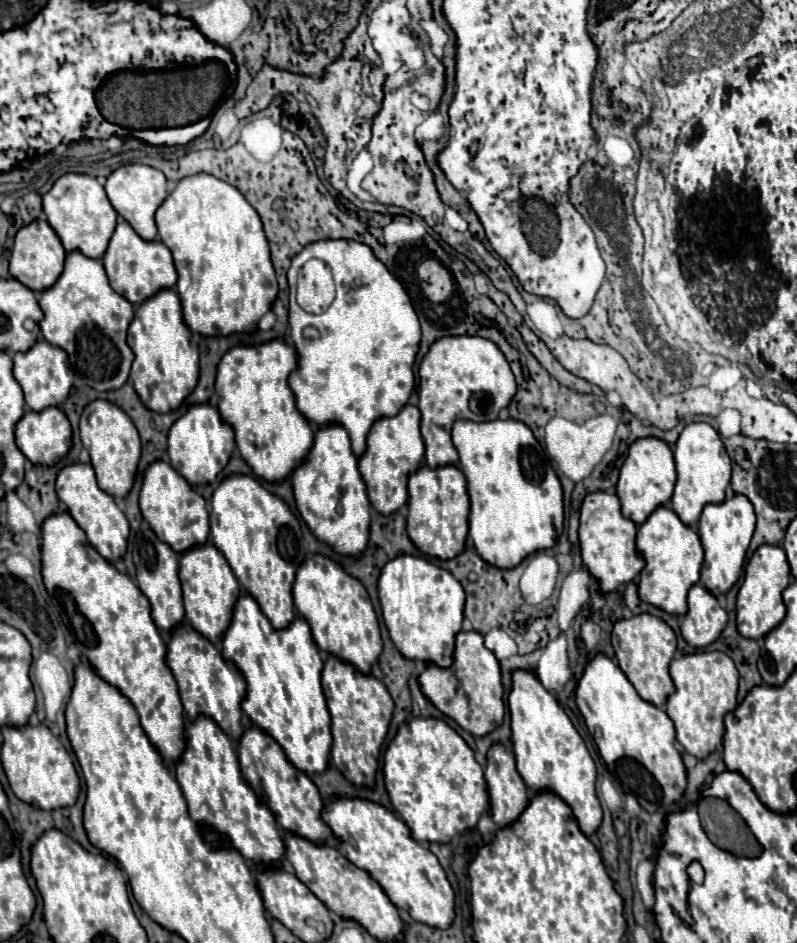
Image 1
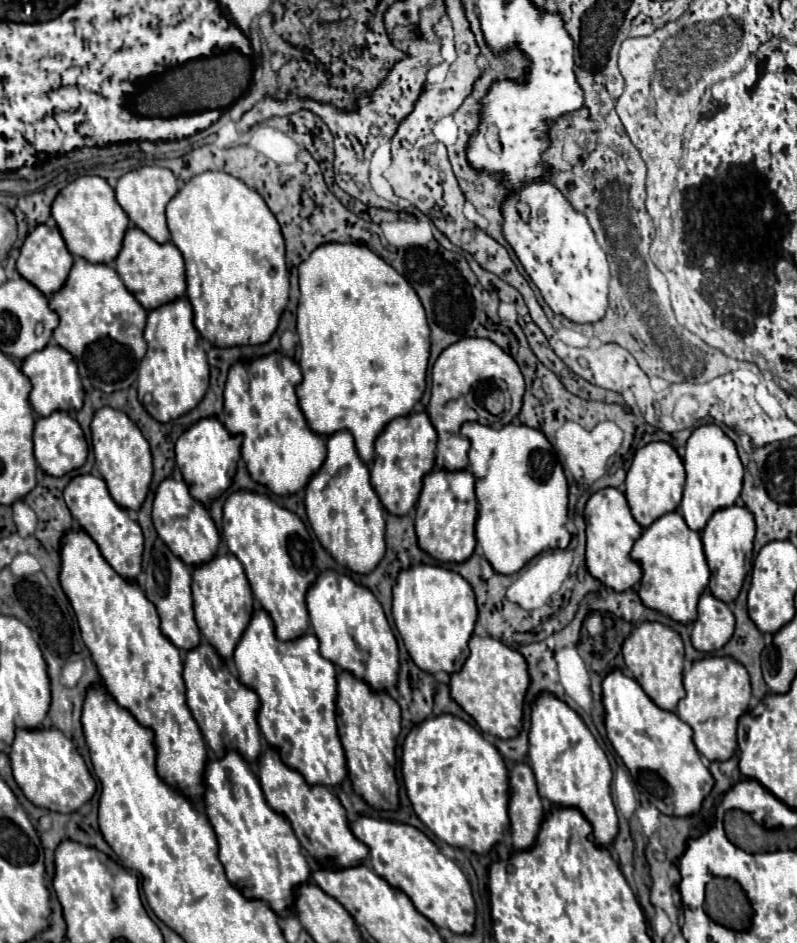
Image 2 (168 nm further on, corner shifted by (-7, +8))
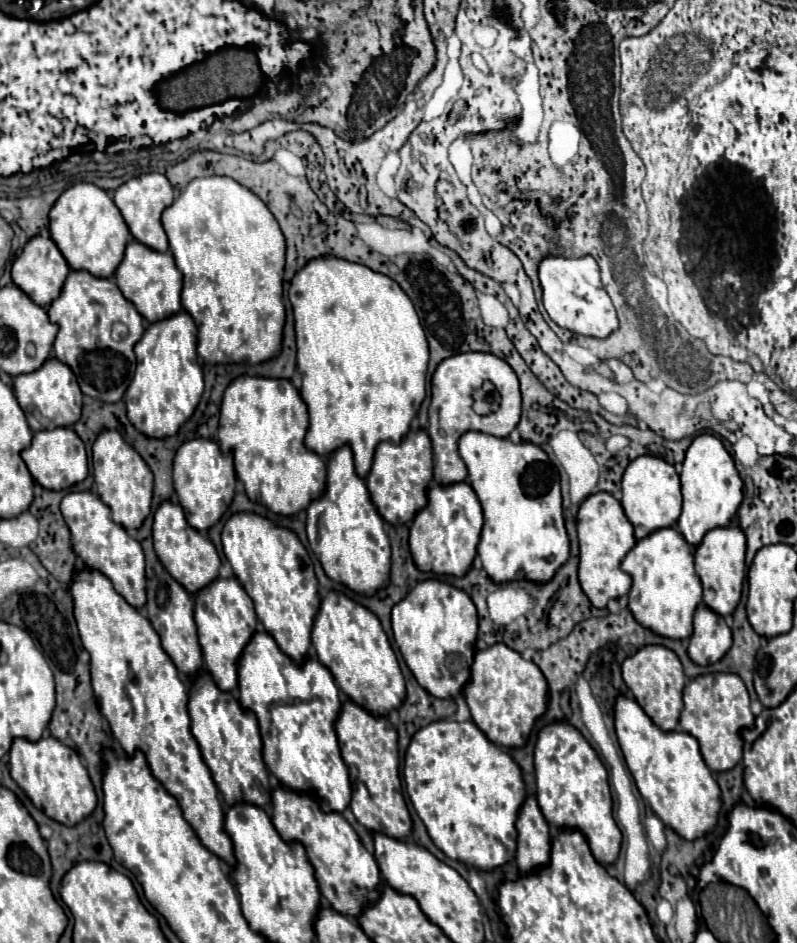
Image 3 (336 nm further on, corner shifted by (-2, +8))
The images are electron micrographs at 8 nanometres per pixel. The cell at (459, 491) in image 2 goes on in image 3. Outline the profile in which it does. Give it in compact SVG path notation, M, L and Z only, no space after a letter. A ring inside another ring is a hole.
M468 482L448 486L434 484L428 490L428 506L416 514L410 526L410 552L414 564L422 572L464 576L476 556L482 532L482 506Z

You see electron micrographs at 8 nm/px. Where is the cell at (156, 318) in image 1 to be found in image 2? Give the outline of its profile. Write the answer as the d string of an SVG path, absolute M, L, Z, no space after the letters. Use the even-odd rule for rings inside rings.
M181 296L151 310L147 316L145 340L149 348L137 367L139 400L145 410L159 422L179 418L201 402L209 386L207 354L201 346L201 336L193 326L193 308L189 300Z

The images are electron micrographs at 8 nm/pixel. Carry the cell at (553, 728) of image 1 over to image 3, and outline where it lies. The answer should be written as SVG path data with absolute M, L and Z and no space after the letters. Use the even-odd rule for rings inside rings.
M562 722L542 728L534 750L534 766L538 786L536 800L544 818L556 828L574 828L582 832L594 858L604 866L614 864L620 852L622 832L612 816L608 770L586 738L576 728L570 728L570 724Z

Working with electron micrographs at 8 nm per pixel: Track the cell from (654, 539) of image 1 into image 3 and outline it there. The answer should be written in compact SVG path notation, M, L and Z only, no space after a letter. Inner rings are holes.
M662 528L638 540L636 546L622 560L622 570L632 576L632 588L628 592L628 608L630 612L634 612L634 620L638 620L638 624L650 628L658 636L672 640L684 640L692 636L692 616L694 610L702 604L702 584L694 570L694 548L682 538L678 530Z

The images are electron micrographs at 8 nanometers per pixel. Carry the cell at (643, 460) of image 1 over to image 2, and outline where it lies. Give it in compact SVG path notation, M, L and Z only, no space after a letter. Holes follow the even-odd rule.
M649 442L647 446L639 448L633 456L633 462L625 480L625 498L629 502L633 518L643 528L647 528L659 516L677 510L681 502L683 486L685 486L683 460L679 458L677 450L669 442Z

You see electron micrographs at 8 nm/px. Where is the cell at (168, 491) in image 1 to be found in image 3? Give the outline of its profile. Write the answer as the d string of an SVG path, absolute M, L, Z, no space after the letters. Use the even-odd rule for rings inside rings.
M162 502L158 512L154 514L152 532L154 532L156 556L160 558L162 566L168 570L168 574L178 584L182 584L188 594L194 596L194 592L198 592L198 588L202 588L202 584L210 584L210 580L214 580L214 576L218 576L220 558L216 554L214 544L206 538L206 534L188 526L182 506L174 506L172 502Z

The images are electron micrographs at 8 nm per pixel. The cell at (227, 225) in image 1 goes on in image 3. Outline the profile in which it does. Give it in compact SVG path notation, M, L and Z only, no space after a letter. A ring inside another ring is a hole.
M204 176L192 180L180 194L178 200L174 200L172 206L168 206L162 214L162 224L170 240L170 254L176 260L178 270L184 274L184 288L182 288L182 308L194 316L194 322L198 326L198 356L206 364L262 364L266 360L272 360L280 354L282 350L282 330L286 322L286 312L284 312L284 302L282 302L282 274L284 274L284 264L286 264L286 242L284 234L268 210L268 206L248 188L238 184L232 178L226 176Z

